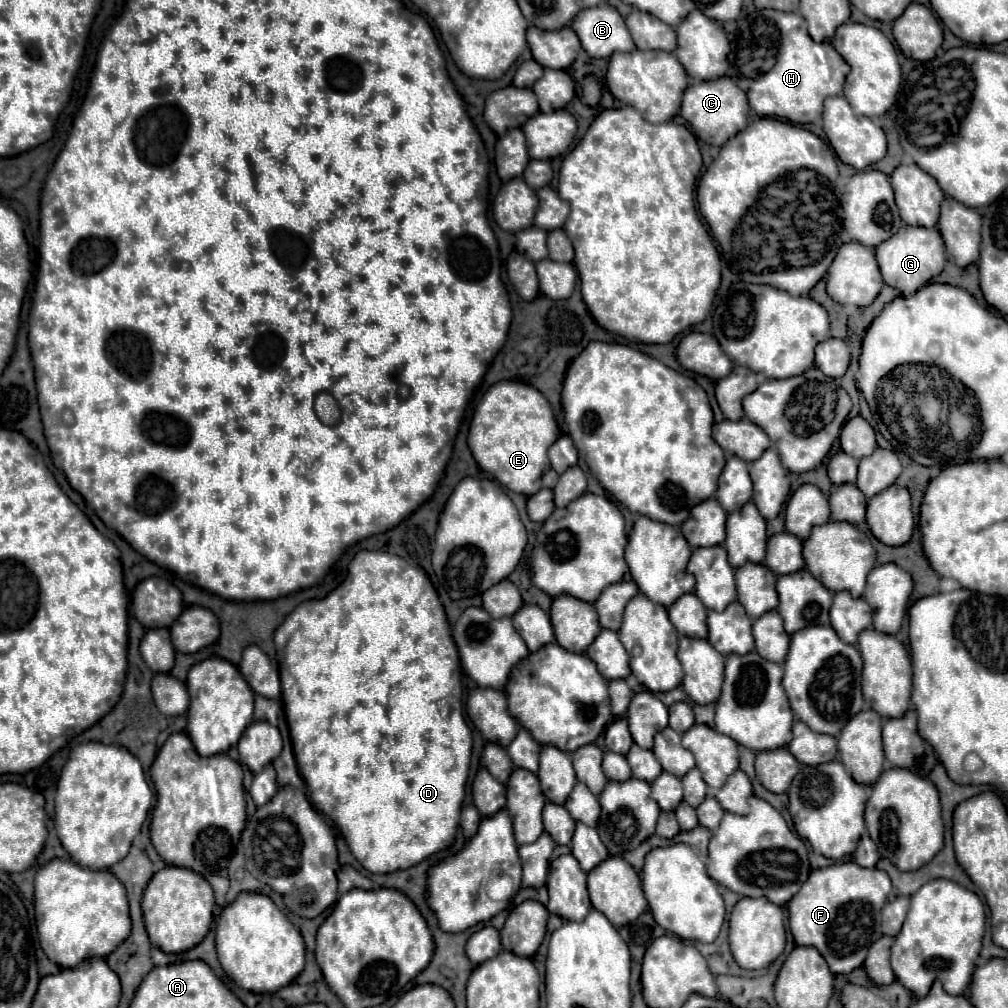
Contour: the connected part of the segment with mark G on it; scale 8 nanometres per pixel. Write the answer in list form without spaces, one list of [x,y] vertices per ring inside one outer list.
[[[903,226],[903,230],[893,234],[887,242],[883,242],[883,246],[875,248],[875,256],[885,284],[901,290],[901,294],[915,294],[931,278],[939,276],[947,264],[945,244],[937,228],[929,230],[919,226]]]

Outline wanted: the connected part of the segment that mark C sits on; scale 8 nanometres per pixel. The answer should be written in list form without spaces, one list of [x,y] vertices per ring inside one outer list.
[[[727,76],[717,78],[715,82],[693,82],[681,100],[681,116],[689,122],[695,136],[711,146],[723,146],[731,136],[747,126],[747,94],[735,86],[735,82]]]

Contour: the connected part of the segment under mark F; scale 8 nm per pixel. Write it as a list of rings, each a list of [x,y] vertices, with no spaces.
[[[843,862],[843,864],[831,864],[827,868],[813,870],[807,882],[801,886],[799,894],[795,894],[795,898],[791,898],[789,902],[789,926],[795,944],[817,948],[819,954],[823,954],[825,962],[831,966],[833,974],[849,974],[851,970],[863,966],[869,946],[881,936],[875,934],[875,930],[879,928],[879,920],[881,920],[879,914],[887,902],[889,892],[891,892],[891,880],[883,870],[877,868],[867,870],[857,866],[855,862]]]

